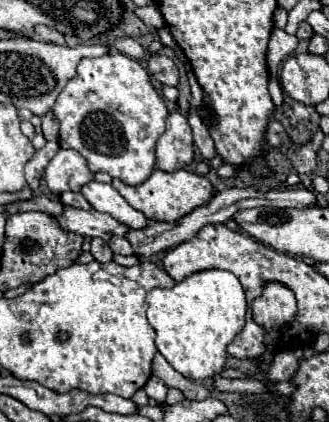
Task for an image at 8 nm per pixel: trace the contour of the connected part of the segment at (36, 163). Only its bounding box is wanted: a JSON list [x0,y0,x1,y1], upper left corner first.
[26,142,60,191]

